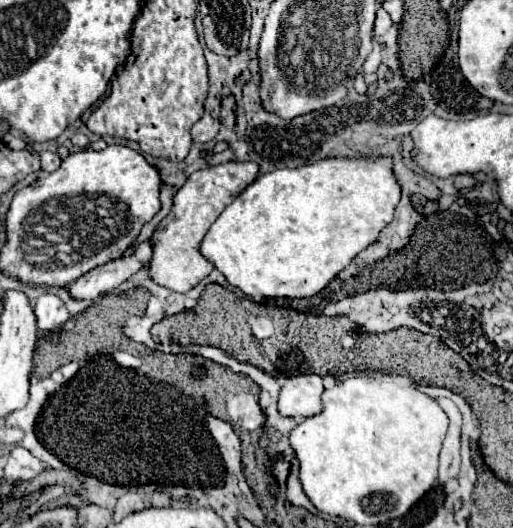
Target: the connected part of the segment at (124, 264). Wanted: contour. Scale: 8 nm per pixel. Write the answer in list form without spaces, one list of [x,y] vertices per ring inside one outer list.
[[[145,240],[135,246],[135,252],[131,256],[123,256],[121,260],[111,260],[83,274],[69,286],[69,292],[73,298],[95,300],[97,296],[115,290],[119,284],[123,284],[139,270],[147,268],[151,256],[153,256],[153,240]]]

